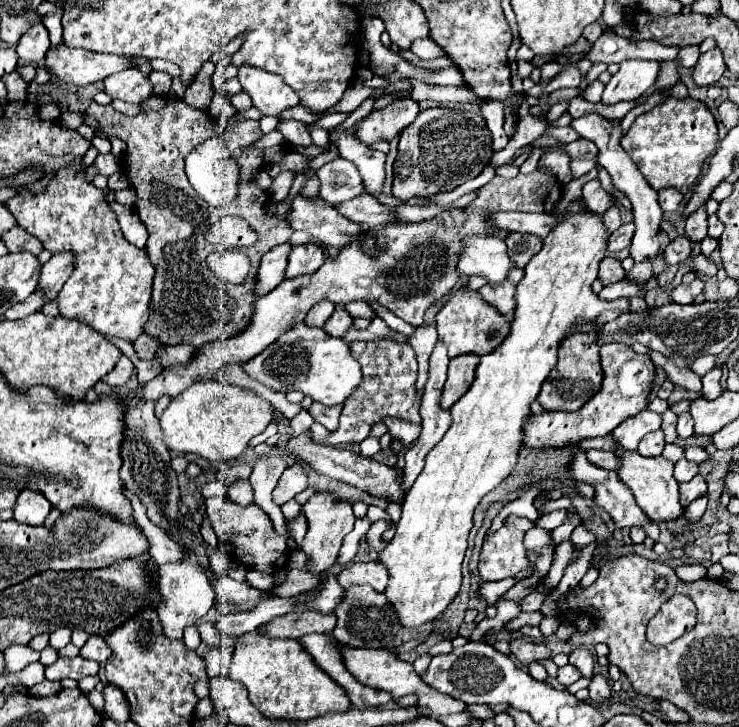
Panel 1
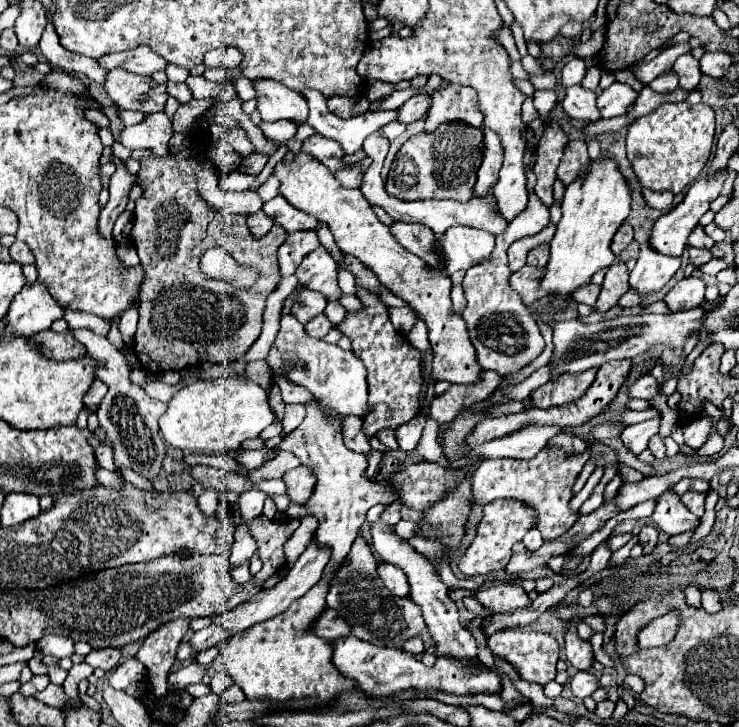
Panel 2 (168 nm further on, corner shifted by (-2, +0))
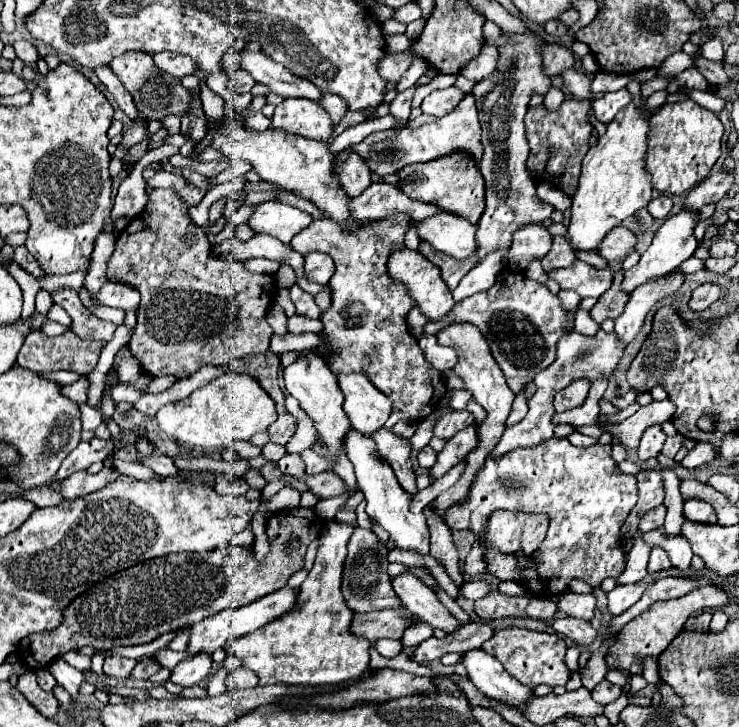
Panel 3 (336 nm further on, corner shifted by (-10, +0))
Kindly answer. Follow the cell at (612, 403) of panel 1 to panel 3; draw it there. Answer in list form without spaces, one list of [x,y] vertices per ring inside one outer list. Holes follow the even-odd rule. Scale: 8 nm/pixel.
[[[470,425],[468,429],[464,429],[464,431],[460,431],[458,435],[454,435],[450,441],[446,441],[444,449],[438,453],[438,461],[436,461],[436,465],[430,469],[430,477],[438,479],[438,477],[442,477],[446,471],[450,471],[450,467],[462,463],[464,457],[476,447],[476,443],[478,443],[476,425]]]

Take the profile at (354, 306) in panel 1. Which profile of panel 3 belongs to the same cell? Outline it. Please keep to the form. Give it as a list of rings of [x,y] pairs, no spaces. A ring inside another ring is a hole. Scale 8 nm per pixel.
[[[310,253],[310,255],[306,255],[304,271],[310,281],[326,285],[334,273],[334,263],[332,263],[330,255],[326,255],[326,253]]]

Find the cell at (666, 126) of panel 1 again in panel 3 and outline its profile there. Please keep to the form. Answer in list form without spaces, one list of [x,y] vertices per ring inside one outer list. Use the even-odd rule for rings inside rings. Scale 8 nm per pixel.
[[[692,99],[662,105],[650,119],[646,171],[652,175],[652,187],[664,195],[682,195],[702,183],[720,157],[720,141],[722,123],[716,113]]]

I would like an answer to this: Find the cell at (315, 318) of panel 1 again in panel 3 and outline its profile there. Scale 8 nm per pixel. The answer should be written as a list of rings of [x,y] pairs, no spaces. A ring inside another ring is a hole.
[[[294,285],[294,287],[290,289],[290,299],[292,299],[298,315],[306,315],[306,317],[310,317],[310,319],[318,319],[318,317],[320,317],[322,311],[320,311],[320,307],[316,305],[314,297],[308,295],[308,293],[304,293],[298,285]]]

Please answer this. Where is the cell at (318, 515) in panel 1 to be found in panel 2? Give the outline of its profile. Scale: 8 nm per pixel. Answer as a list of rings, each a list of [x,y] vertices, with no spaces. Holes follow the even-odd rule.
[[[312,539],[310,545],[308,545],[308,549],[306,549],[306,551],[300,555],[300,559],[296,561],[296,565],[288,571],[288,575],[286,575],[276,587],[258,591],[258,593],[254,595],[254,599],[248,599],[246,603],[238,605],[238,607],[236,607],[234,611],[230,611],[230,613],[218,615],[214,621],[224,627],[226,637],[232,637],[232,635],[236,635],[236,633],[240,633],[240,631],[252,627],[254,623],[262,623],[262,621],[266,621],[266,619],[272,619],[272,617],[280,615],[280,613],[286,611],[296,599],[300,599],[306,591],[310,591],[310,587],[314,587],[314,585],[318,583],[318,579],[322,577],[322,571],[324,571],[324,567],[328,565],[328,561],[330,561],[330,551],[326,551],[326,547],[318,547],[318,543],[314,543],[314,539]]]

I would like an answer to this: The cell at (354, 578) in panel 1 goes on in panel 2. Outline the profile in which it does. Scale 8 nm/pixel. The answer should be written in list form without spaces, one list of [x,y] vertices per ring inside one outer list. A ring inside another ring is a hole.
[[[380,563],[378,565],[378,577],[384,581],[384,585],[392,591],[392,595],[398,597],[406,597],[410,593],[408,587],[408,579],[404,575],[404,571],[398,571],[398,567],[390,565],[390,563]]]

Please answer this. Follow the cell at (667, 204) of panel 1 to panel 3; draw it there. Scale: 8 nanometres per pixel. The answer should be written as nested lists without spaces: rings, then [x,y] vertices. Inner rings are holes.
[[[660,195],[648,203],[648,211],[654,219],[664,219],[672,209],[672,199],[666,195]]]

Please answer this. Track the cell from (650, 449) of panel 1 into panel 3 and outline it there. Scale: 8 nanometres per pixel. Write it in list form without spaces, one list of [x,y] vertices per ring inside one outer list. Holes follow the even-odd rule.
[[[674,435],[674,437],[668,437],[664,447],[662,447],[662,455],[666,457],[674,457],[678,453],[678,449],[682,447],[682,437],[680,435]]]

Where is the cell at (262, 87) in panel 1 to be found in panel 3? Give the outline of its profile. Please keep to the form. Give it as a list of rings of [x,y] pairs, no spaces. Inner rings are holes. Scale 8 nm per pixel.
[[[284,99],[284,103],[276,105],[272,127],[314,141],[328,141],[332,137],[330,115],[310,99]]]

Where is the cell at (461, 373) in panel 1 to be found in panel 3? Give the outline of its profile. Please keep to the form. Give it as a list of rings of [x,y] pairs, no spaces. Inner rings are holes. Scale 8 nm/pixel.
[[[450,411],[450,413],[442,413],[438,423],[436,423],[436,429],[434,429],[434,435],[448,441],[450,437],[454,437],[454,433],[470,427],[474,423],[474,417],[468,413],[468,411]]]

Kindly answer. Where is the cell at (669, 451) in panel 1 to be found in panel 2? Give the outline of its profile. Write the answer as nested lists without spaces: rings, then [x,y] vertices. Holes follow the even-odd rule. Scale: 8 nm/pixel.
[[[664,393],[656,395],[654,399],[650,399],[650,403],[662,411],[658,435],[660,435],[660,437],[672,435],[672,431],[674,431],[678,425],[678,410],[670,409],[670,407],[664,403]]]

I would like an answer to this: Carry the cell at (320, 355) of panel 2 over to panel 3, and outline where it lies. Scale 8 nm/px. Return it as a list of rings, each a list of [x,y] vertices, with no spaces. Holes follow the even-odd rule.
[[[362,373],[338,375],[338,383],[346,397],[344,411],[350,425],[364,435],[382,429],[392,413],[392,399],[378,391]]]

